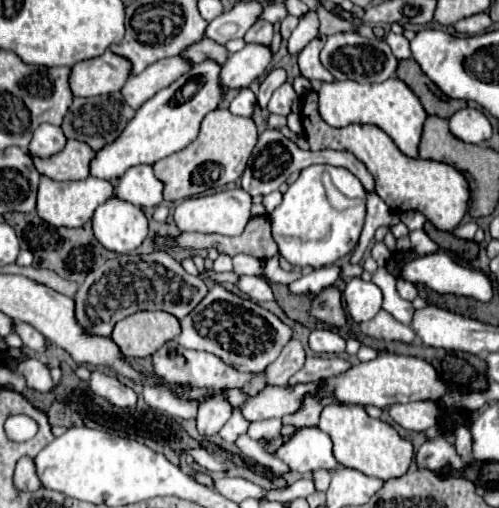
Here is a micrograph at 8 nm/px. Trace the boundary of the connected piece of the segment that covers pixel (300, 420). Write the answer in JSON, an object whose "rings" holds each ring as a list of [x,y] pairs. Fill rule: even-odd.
{"rings":[[[323,396],[323,402],[307,402],[307,406],[303,406],[303,410],[299,410],[299,414],[291,414],[291,416],[283,418],[283,424],[293,424],[295,428],[317,426],[319,412],[325,404],[337,404],[337,402],[331,396]]]}

